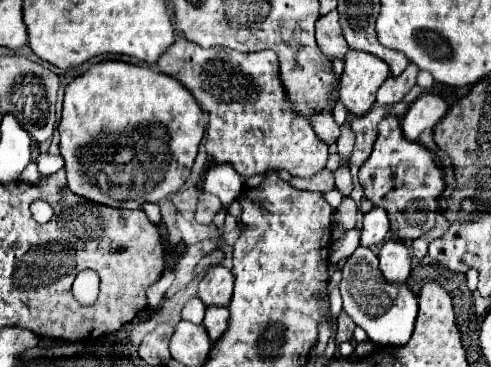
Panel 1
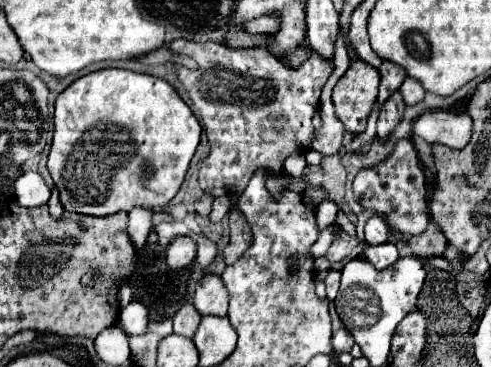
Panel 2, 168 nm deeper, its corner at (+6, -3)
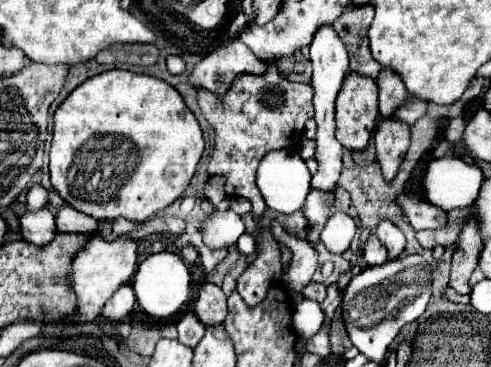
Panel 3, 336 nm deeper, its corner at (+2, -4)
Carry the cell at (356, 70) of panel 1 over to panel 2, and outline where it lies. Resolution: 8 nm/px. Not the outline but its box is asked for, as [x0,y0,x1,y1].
[334,60,380,132]

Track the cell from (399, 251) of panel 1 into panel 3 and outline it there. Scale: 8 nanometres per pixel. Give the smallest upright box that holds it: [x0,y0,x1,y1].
[364,233,388,265]

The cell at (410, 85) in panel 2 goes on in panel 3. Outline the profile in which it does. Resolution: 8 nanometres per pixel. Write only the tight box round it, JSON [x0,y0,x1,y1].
[392,97,428,125]

